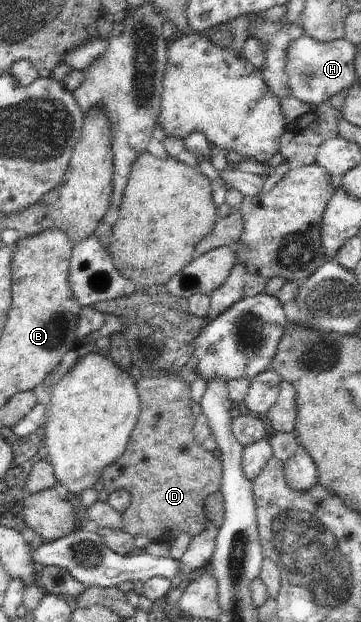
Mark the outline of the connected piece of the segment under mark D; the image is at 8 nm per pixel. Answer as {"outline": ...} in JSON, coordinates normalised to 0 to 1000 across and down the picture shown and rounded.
{"outline":[[[452,601],[446,605],[388,603],[377,614],[388,641],[382,678],[363,695],[346,728],[296,749],[280,762],[294,794],[324,788],[355,789],[366,796],[363,812],[338,825],[338,846],[346,857],[380,865],[413,865],[421,871],[446,870],[468,854],[501,847],[501,857],[543,862],[579,847],[565,805],[584,794],[612,786],[615,741],[571,723],[535,701],[535,666],[529,621],[504,609],[501,601]]]}

